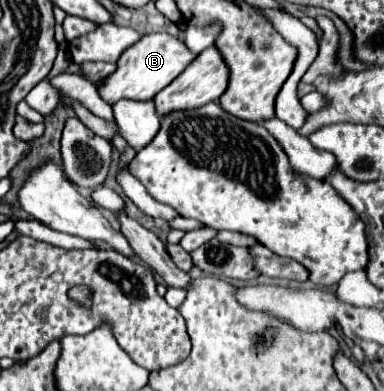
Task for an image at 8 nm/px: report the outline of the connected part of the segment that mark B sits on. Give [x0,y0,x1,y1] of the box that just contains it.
[98,33,194,105]

